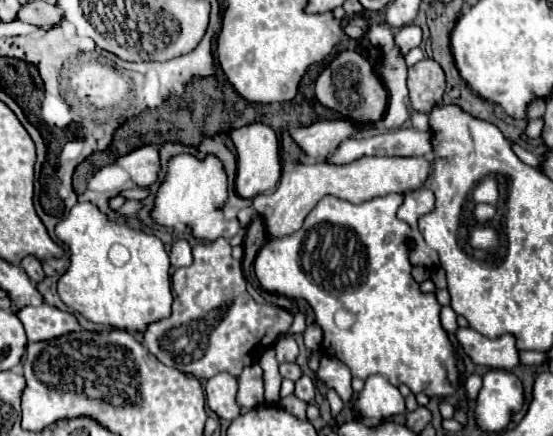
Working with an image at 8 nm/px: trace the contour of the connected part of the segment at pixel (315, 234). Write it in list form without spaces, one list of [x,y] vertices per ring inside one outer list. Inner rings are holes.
[[[387,194],[361,204],[325,196],[307,214],[303,226],[285,238],[267,242],[255,258],[255,276],[263,290],[287,298],[305,300],[315,314],[315,324],[323,330],[321,352],[339,358],[355,378],[367,380],[381,374],[393,386],[407,384],[411,392],[425,392],[429,398],[443,398],[457,392],[463,380],[463,360],[455,352],[441,326],[441,304],[435,294],[421,292],[411,276],[411,232],[395,214],[403,204],[403,194]],[[337,314],[349,314],[349,324],[337,322]]]

